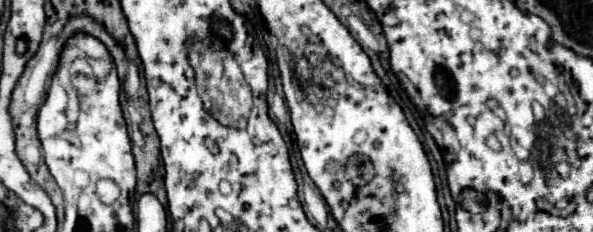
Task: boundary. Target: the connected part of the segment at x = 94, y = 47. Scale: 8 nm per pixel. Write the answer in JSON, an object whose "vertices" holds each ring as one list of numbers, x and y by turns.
{"vertices":[[83,33,73,35,67,43,79,47,79,49,85,53,85,57,109,57,107,49,105,49,97,39,93,39,93,37,89,37,89,35,83,35]]}

